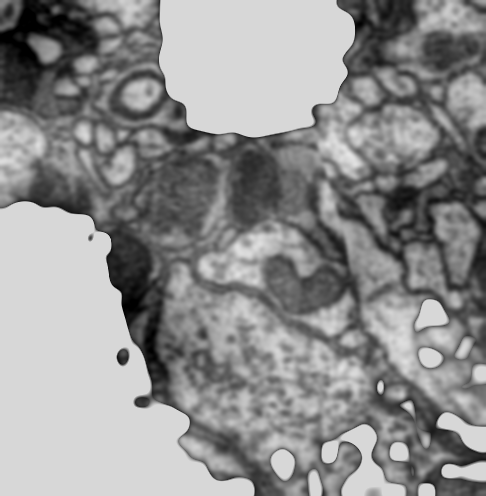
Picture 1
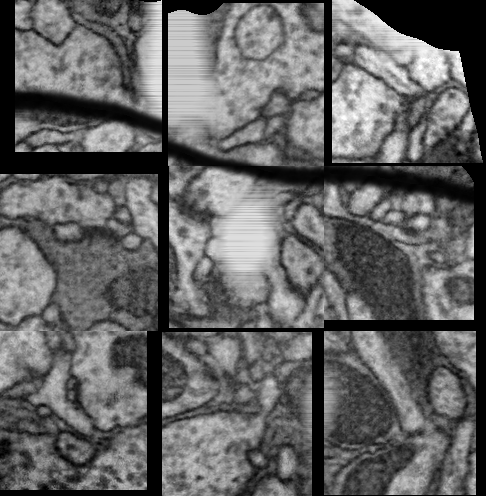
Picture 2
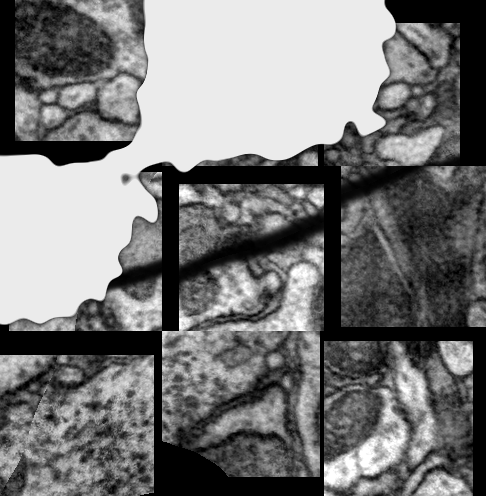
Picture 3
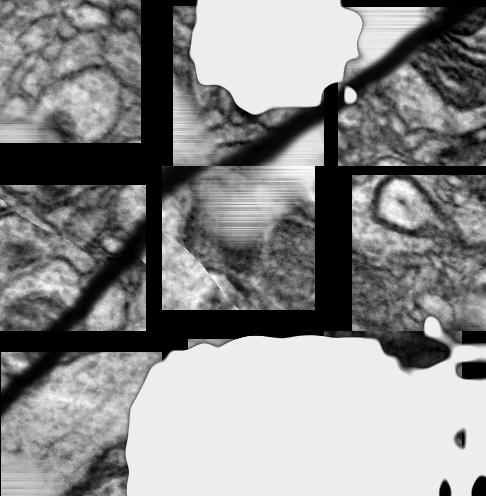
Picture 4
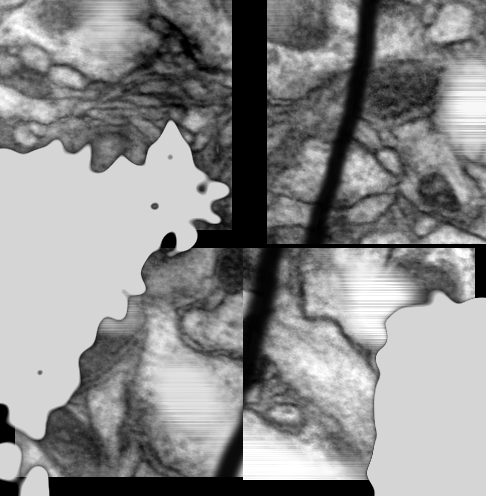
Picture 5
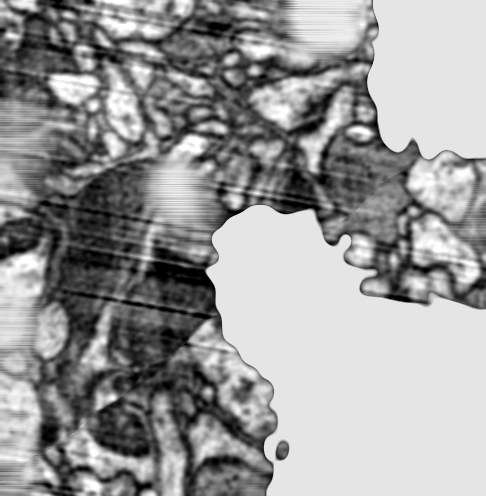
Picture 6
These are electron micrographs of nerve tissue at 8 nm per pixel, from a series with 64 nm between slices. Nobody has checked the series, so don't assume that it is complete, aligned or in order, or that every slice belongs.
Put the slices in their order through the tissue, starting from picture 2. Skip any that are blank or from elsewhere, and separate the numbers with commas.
2, 6, 3, 5, 1, 4

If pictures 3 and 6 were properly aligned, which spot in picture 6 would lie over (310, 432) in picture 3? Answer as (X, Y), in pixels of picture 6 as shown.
(172, 469)

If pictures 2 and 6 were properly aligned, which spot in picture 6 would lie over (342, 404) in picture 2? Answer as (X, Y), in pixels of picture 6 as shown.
(162, 322)

